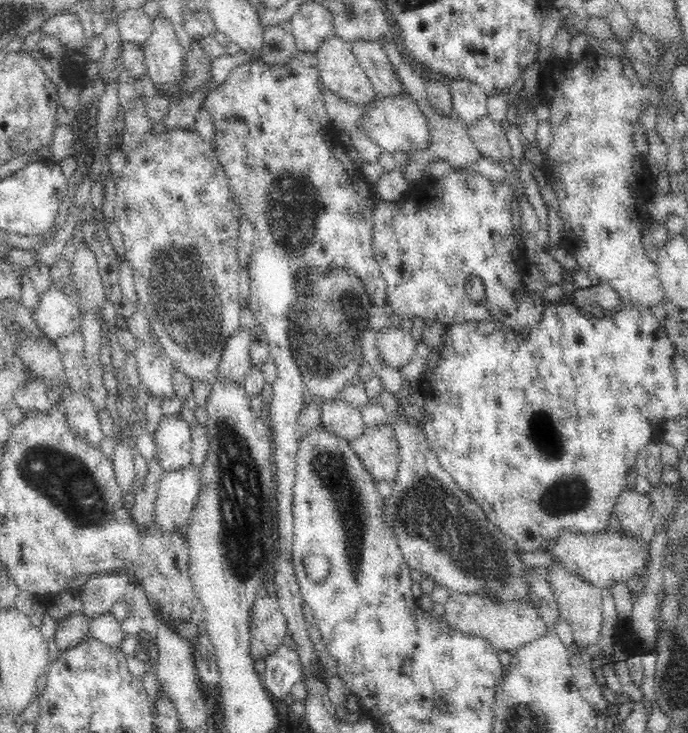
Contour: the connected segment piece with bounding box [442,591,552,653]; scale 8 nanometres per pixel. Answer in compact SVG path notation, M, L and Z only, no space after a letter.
M451 591L443 606L445 613L442 617L452 629L458 630L464 635L482 637L490 642L497 651L514 653L521 646L552 633L548 632L546 623L528 601L518 605L498 604L498 601L488 601L486 597L479 595L466 595Z

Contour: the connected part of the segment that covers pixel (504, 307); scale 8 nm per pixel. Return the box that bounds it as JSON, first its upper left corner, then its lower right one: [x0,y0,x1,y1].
[373,169,547,328]

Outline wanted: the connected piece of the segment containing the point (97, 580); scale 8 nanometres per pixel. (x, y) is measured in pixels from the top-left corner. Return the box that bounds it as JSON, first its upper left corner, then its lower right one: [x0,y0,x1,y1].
[79,573,130,618]

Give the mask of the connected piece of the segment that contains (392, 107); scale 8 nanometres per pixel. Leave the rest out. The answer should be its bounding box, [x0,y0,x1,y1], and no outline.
[358,93,430,154]

